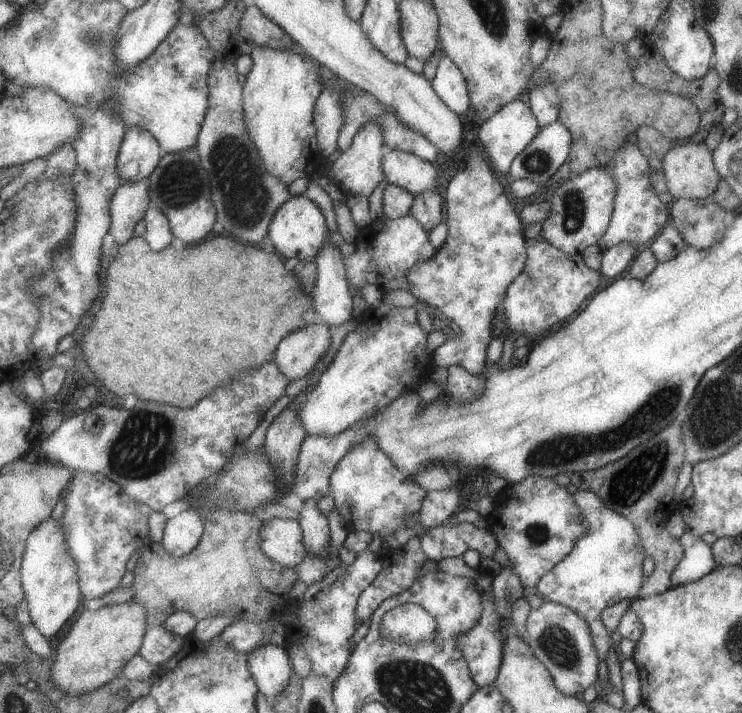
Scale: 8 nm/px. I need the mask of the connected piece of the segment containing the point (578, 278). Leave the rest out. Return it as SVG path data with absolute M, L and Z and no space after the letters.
M526 239L526 259L522 271L507 285L502 300L504 316L507 319L505 327L515 332L510 333L515 336L527 335L535 342L543 334L551 331L551 326L567 319L571 312L577 313L577 308L583 300L589 299L591 294L599 286L599 271L589 269L582 261L581 256L569 256L546 240Z

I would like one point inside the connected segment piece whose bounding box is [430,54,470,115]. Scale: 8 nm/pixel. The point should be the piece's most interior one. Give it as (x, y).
(449, 83)

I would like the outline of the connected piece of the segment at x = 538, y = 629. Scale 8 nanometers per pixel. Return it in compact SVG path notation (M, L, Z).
M544 600L539 608L528 612L525 626L527 644L535 658L549 671L559 692L575 696L589 686L597 686L600 660L592 643L590 628L582 616L559 603Z

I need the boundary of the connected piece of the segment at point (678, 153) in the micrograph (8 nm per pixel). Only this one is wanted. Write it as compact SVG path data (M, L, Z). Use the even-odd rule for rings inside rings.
M704 143L669 144L667 152L662 156L662 171L667 190L674 200L707 198L714 193L720 179L712 161L712 152Z

